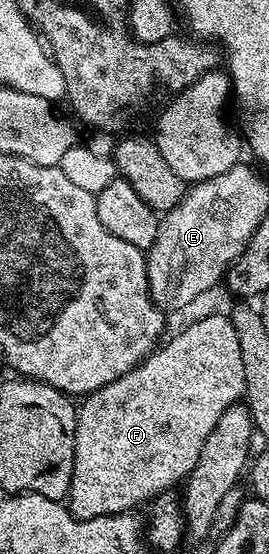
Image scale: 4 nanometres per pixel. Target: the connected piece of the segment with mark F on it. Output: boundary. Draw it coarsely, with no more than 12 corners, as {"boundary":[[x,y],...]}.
{"boundary":[[206,316],[77,409],[68,507],[129,513],[185,481],[243,399]]}

